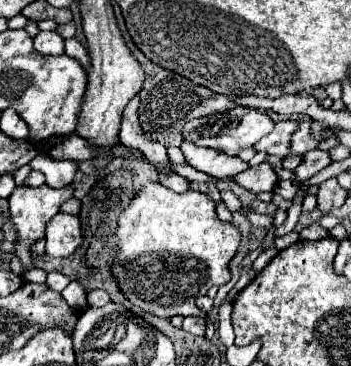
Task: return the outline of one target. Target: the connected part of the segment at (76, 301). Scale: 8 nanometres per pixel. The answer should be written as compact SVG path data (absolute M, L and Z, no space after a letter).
M70 282L64 290L62 290L62 296L66 302L70 302L70 306L74 306L78 312L84 312L86 310L86 290L78 284L78 282Z

